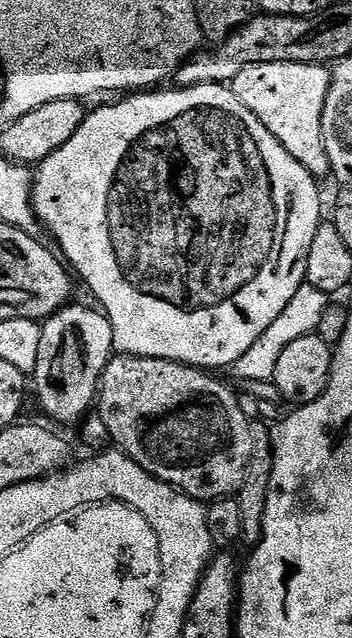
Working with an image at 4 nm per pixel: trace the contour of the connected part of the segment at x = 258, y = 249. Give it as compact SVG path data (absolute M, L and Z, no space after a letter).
M226 84L218 85L194 85L188 89L182 87L170 87L164 93L155 93L159 91L135 91L124 101L119 101L116 105L103 105L100 109L95 109L86 114L81 123L81 127L77 127L77 131L73 135L73 139L69 139L69 143L65 143L65 147L61 147L57 151L53 151L53 155L49 155L44 161L40 161L33 173L33 184L31 186L31 208L35 210L35 216L40 226L44 225L49 232L55 236L55 241L59 244L58 252L66 259L70 268L85 281L91 288L91 293L100 302L97 302L104 313L104 316L111 320L113 326L113 343L116 350L120 354L129 357L164 357L167 361L178 361L180 365L189 365L196 369L204 371L216 371L215 369L223 369L226 365L234 366L240 359L241 355L245 355L245 351L249 351L249 347L253 347L253 343L257 343L257 339L261 339L261 334L272 325L273 319L277 319L277 315L281 315L281 311L285 311L289 299L293 299L293 295L297 295L297 291L307 280L307 260L309 259L309 247L313 247L313 235L317 235L321 224L319 218L319 189L316 178L312 177L309 171L305 171L305 167L301 167L301 163L297 163L297 159L293 159L293 155L289 155L289 151L285 151L285 147L281 147L281 143L277 143L277 139L271 132L266 129L257 119L257 115L249 112L243 104L235 97Z

